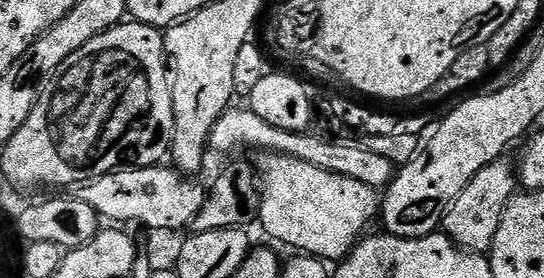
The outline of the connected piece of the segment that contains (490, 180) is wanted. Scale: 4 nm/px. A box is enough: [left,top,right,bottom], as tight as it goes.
[444,158,519,253]

